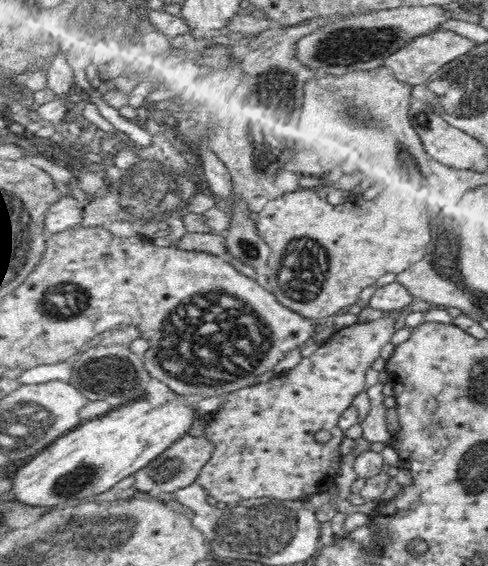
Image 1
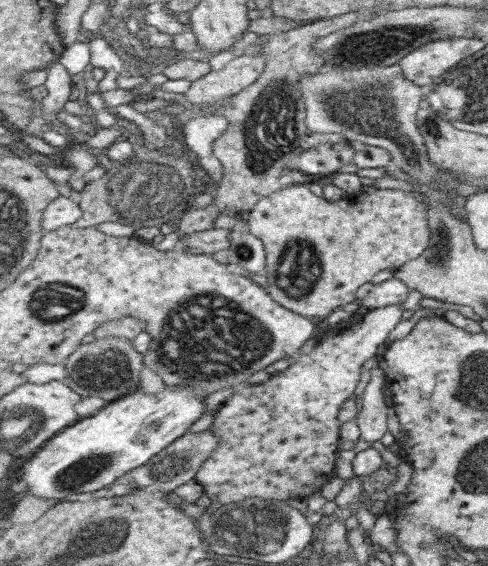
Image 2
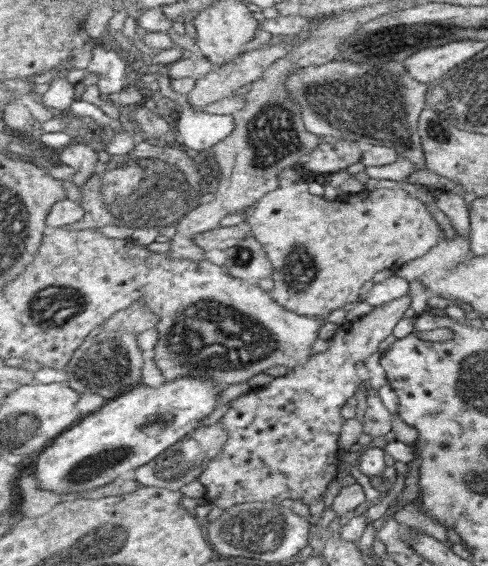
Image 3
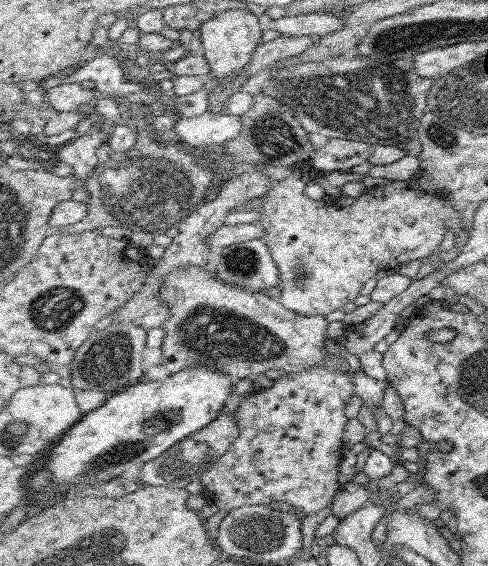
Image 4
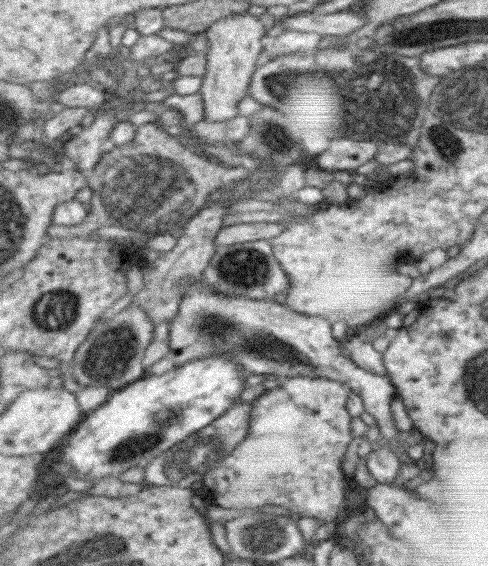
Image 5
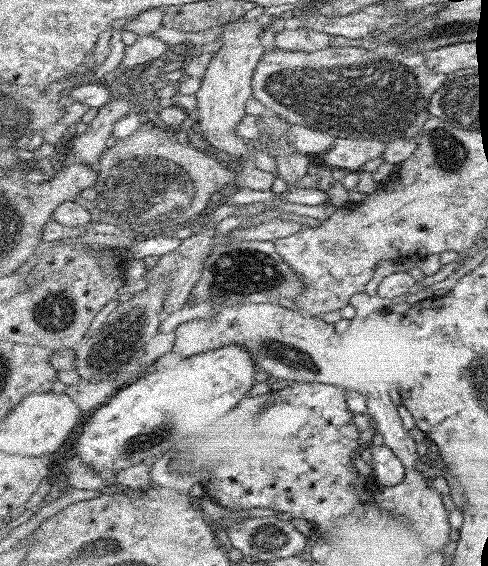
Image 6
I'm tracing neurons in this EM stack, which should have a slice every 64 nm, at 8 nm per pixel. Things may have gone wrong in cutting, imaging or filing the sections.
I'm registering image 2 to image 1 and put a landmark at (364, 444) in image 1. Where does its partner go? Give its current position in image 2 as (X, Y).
(359, 442)

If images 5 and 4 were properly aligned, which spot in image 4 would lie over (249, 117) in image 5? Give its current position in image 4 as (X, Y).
(249, 117)

